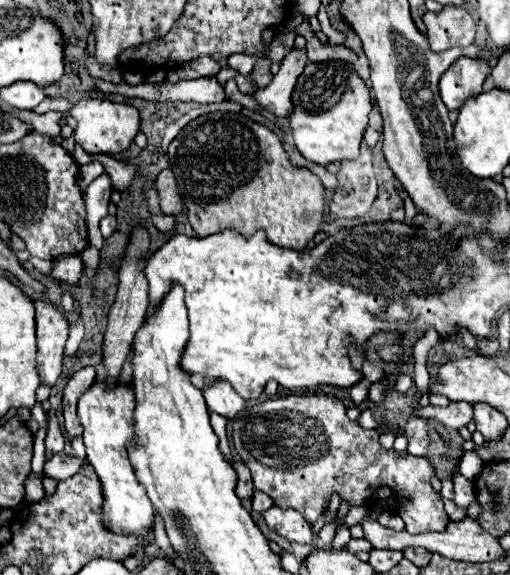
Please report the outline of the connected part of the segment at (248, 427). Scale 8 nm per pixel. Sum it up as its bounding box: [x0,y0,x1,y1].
[230,395,450,533]

